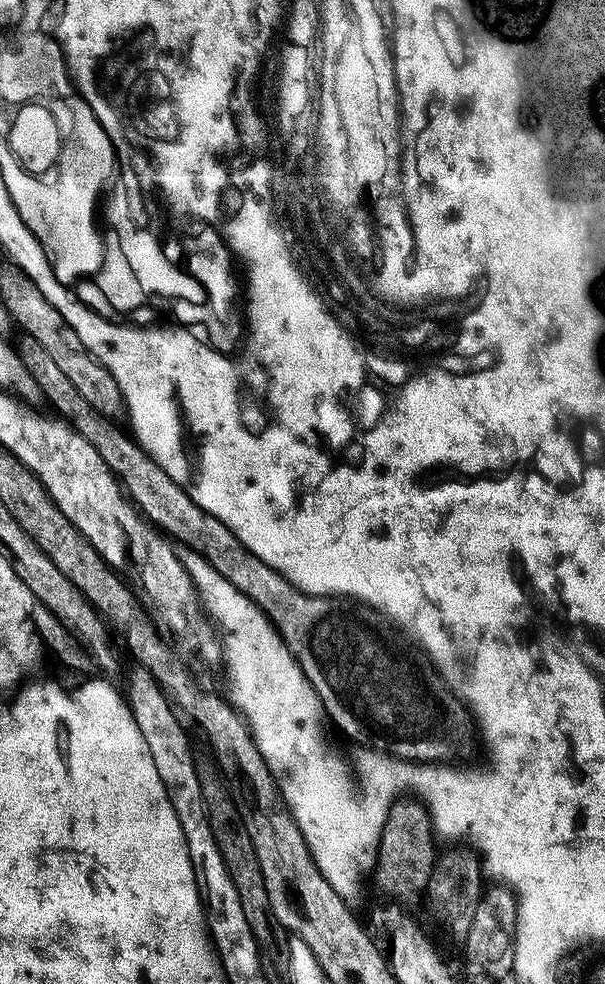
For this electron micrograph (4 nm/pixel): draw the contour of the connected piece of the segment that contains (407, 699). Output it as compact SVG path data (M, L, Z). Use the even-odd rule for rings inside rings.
M24 336L21 341L18 344L20 357L26 370L34 374L34 382L40 388L43 399L49 400L61 412L57 413L80 432L82 438L86 438L86 442L90 442L90 446L98 450L98 454L102 454L102 462L106 462L108 469L116 475L128 499L136 505L149 524L177 545L199 553L214 568L220 580L230 582L235 591L241 592L247 600L252 600L257 609L271 620L273 629L280 633L283 647L288 649L289 656L296 659L296 665L304 671L306 678L314 686L327 719L329 716L357 746L363 746L365 742L372 742L372 747L375 744L388 744L388 751L394 750L397 759L409 762L456 762L472 740L474 720L464 701L448 687L448 681L437 672L435 664L423 647L417 646L411 639L404 641L400 637L403 636L402 630L392 626L391 618L366 601L357 606L342 602L340 596L298 594L287 578L249 552L232 529L209 512L203 512L200 505L193 502L191 491L178 486L170 478L167 467L149 458L148 453L127 431L122 432L112 425L115 423L99 416L86 402L86 398L82 398L78 390L74 390L70 378L66 378L66 374L58 370L57 364L50 359L50 354L46 354L46 350L42 350L42 346L38 346L32 336Z

